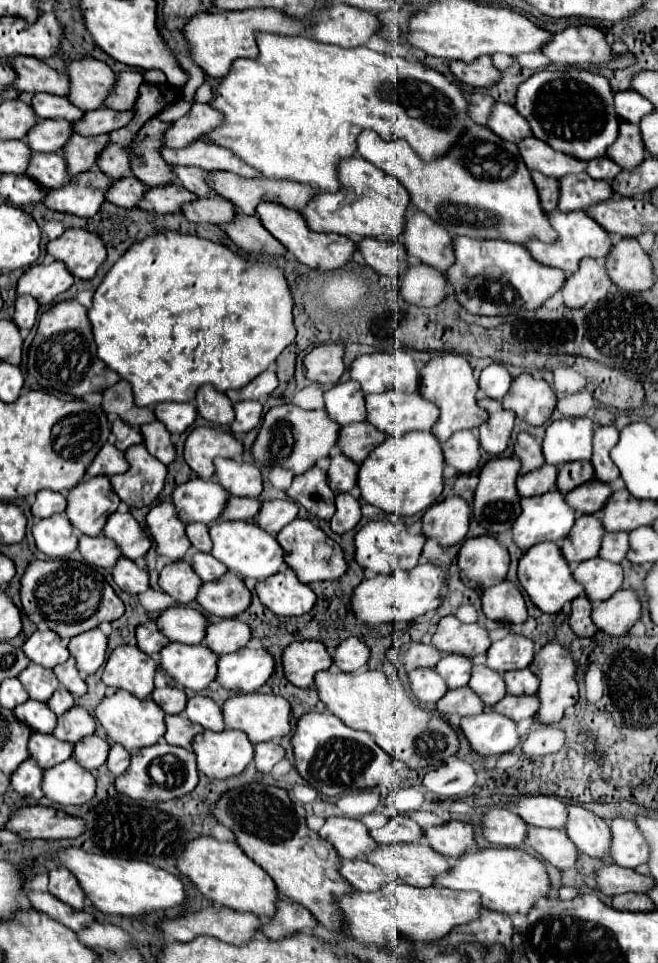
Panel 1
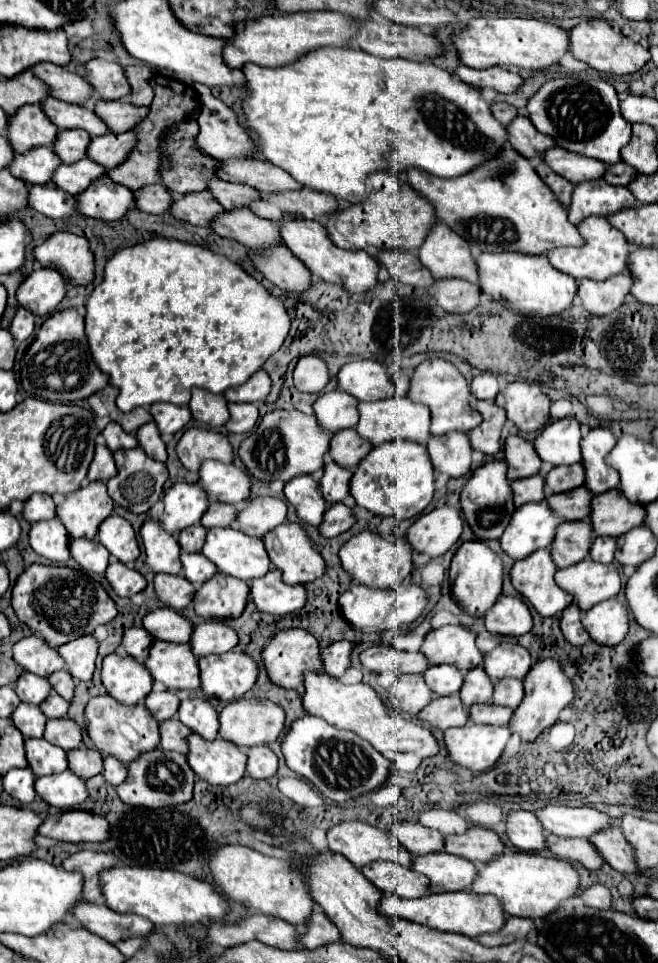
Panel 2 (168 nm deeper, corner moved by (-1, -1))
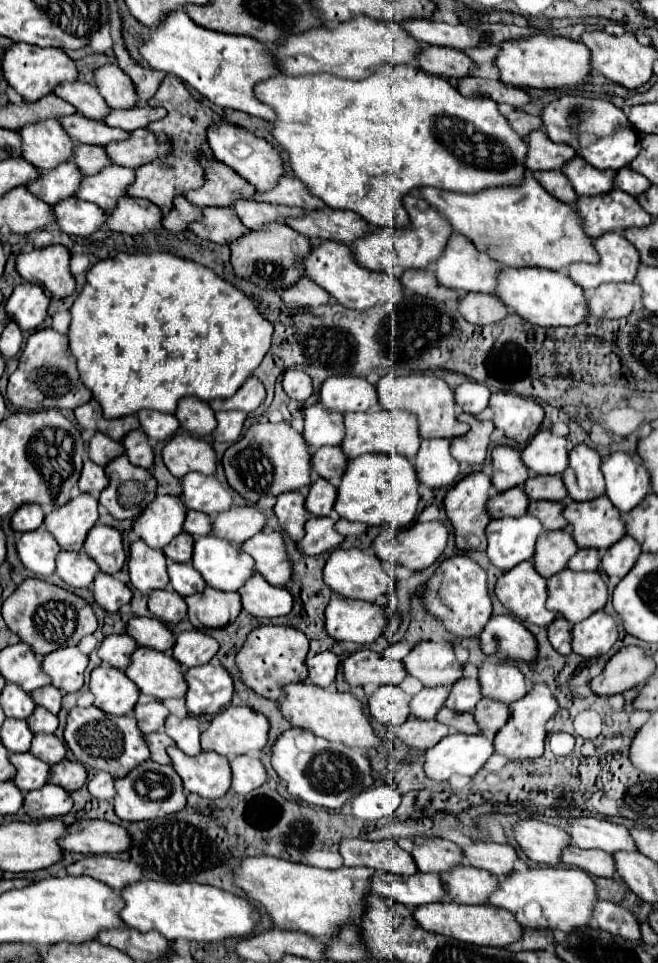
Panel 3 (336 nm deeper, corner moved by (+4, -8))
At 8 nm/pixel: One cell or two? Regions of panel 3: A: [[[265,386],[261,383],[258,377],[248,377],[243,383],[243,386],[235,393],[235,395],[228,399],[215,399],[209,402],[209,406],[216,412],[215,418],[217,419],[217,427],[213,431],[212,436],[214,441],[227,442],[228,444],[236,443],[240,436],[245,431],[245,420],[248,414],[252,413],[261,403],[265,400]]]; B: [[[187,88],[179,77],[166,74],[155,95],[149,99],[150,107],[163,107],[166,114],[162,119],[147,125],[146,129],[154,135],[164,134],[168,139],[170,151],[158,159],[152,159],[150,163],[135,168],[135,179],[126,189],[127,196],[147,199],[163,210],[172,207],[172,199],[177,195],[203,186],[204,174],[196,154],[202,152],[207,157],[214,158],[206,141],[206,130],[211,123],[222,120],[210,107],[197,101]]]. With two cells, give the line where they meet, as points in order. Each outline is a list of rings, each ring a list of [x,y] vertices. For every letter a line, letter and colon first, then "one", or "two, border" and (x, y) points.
A: two, border (216, 412), (225, 409), (240, 409), (248, 413)
B: one

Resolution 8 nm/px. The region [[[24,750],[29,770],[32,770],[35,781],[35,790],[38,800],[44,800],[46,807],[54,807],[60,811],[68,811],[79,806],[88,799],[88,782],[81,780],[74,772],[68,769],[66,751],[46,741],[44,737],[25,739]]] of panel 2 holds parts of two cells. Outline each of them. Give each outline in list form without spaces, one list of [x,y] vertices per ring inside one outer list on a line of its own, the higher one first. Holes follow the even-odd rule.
[[[44,737],[25,739],[24,750],[34,777],[57,774],[68,769],[66,751],[50,744]]]
[[[69,769],[57,774],[37,777],[35,790],[38,800],[44,800],[46,807],[68,811],[88,799],[88,782],[81,780]]]

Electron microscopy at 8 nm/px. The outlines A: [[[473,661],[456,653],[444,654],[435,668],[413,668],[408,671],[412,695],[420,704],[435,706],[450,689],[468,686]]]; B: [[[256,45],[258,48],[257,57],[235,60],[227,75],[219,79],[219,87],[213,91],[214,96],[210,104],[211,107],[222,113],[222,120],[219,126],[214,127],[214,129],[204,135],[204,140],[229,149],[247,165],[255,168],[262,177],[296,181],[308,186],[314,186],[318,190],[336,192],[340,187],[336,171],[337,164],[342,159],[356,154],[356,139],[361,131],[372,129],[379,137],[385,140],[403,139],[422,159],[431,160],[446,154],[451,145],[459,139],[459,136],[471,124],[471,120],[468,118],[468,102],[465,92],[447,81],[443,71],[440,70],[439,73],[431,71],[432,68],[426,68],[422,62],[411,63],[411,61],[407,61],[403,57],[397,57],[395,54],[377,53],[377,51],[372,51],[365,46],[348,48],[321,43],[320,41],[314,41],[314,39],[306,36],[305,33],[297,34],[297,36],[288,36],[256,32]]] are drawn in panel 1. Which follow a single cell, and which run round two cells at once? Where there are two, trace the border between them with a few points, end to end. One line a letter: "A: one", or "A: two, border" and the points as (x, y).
A: two, border (434, 668), (442, 678), (450, 688)
B: one

